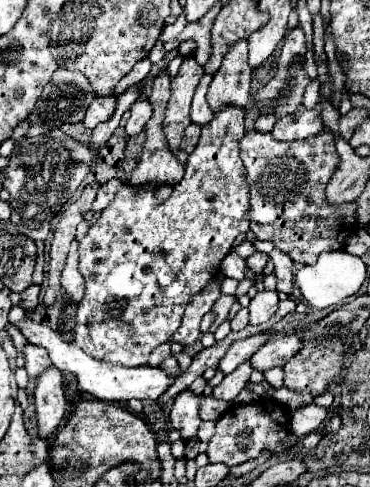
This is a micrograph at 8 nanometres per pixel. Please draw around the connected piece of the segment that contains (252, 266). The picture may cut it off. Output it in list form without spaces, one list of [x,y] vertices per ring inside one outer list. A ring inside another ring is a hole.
[[[256,251],[252,257],[246,259],[246,266],[254,275],[262,275],[262,271],[264,271],[264,267],[266,267],[266,261],[268,261],[268,255]]]

